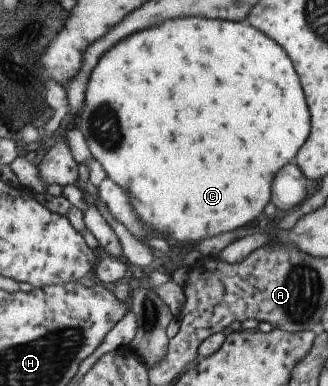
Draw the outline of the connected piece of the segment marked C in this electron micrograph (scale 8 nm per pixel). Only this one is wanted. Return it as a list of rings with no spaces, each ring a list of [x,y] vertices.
[[[201,17],[165,21],[147,31],[133,33],[133,37],[125,39],[125,43],[109,51],[109,55],[105,55],[103,63],[97,67],[97,73],[93,73],[88,103],[80,117],[80,130],[84,133],[90,150],[102,164],[108,177],[129,193],[133,201],[133,211],[139,217],[139,221],[153,227],[154,236],[177,239],[179,243],[199,241],[205,237],[216,236],[218,233],[235,231],[251,223],[259,215],[263,215],[265,205],[271,201],[273,175],[277,175],[281,167],[293,162],[293,157],[307,141],[311,129],[311,118],[303,86],[283,47],[247,22],[219,21]]]

